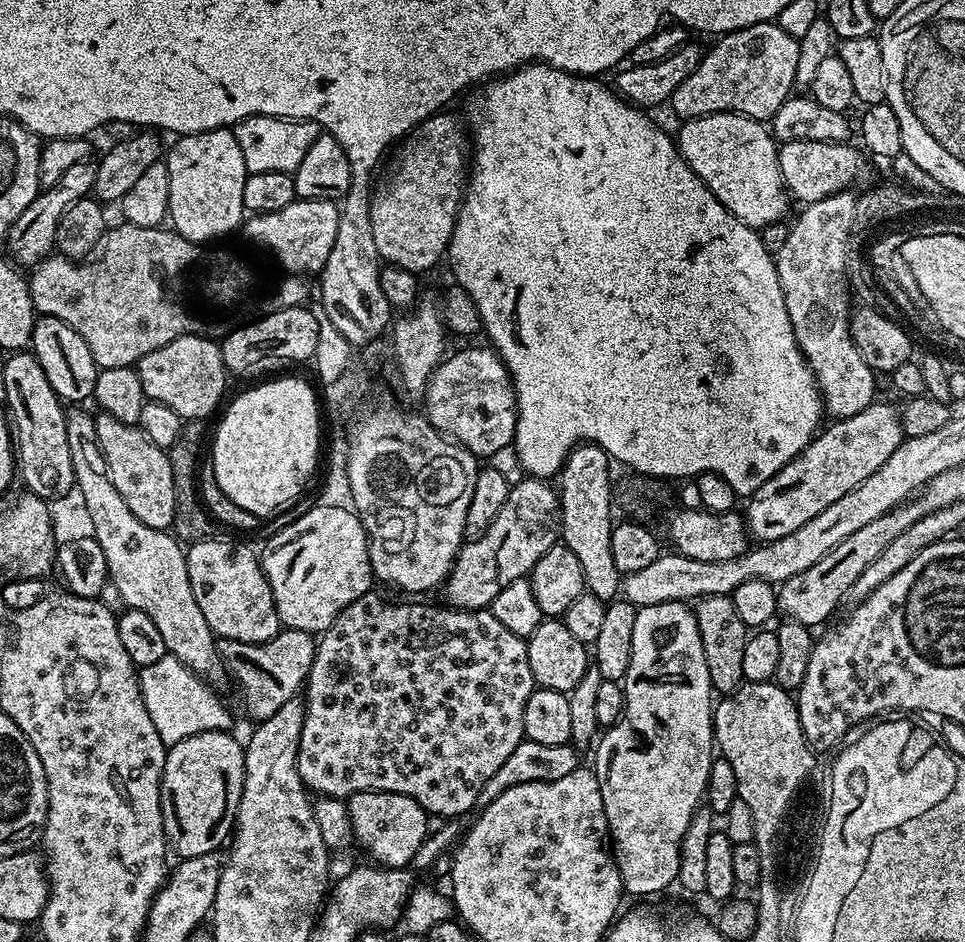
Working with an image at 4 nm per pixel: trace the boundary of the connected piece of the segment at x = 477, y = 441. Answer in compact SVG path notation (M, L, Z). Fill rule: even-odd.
M491 347L464 348L461 352L445 355L444 359L428 380L422 401L428 407L426 417L429 423L477 458L492 456L513 443L516 435L516 392L512 388L512 379L508 376L508 367L501 362Z

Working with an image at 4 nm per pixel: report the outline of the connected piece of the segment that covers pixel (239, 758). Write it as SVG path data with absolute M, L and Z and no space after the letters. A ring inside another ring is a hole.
M231 731L203 732L194 734L167 749L160 783L160 809L164 823L164 838L168 841L171 851L177 852L177 857L216 852L219 844L224 839L225 843L233 831L244 785L245 745L241 741L239 744L232 735Z

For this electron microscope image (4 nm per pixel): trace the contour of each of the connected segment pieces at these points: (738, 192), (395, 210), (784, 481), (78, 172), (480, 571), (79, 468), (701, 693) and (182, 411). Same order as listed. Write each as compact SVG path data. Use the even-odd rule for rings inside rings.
M715 112L709 116L698 116L695 120L681 123L678 147L684 160L706 182L706 186L725 204L744 224L757 230L767 224L774 224L785 219L784 211L788 208L789 193L784 186L780 173L780 154L777 141L771 131L761 121L741 116L739 112Z
M444 115L428 117L404 137L399 145L396 165L389 170L388 177L372 189L369 214L379 259L397 268L405 268L407 272L423 274L427 268L445 259L456 225L458 205L466 187L466 152L460 149L460 128Z
M879 402L867 404L858 414L836 418L831 423L747 501L746 527L757 541L786 538L786 534L794 534L798 526L806 526L810 518L822 514L822 510L838 502L842 494L850 494L850 490L866 482L906 438L899 411Z
M85 162L78 166L70 166L70 170L66 170L66 174L60 176L59 182L45 187L40 195L34 198L34 202L30 202L30 206L26 206L26 210L22 210L22 214L18 214L18 218L12 223L6 237L9 252L7 255L20 266L35 266L45 259L56 248L56 227L62 214L74 202L85 199L92 192L95 181L96 164Z
M523 478L511 485L508 501L494 522L475 538L461 544L455 563L442 584L447 603L456 610L484 610L510 582L527 577L532 567L560 539L560 497L551 483L540 478Z
M72 411L67 413L67 417L66 438L70 438L70 458L76 475L74 488L77 493L80 491L80 500L84 503L81 504L83 511L88 512L91 521L94 522L93 537L102 546L103 554L106 556L108 577L113 589L116 588L128 608L142 610L154 620L154 626L158 627L162 638L165 639L169 655L178 658L197 674L212 671L218 662L216 654L218 642L212 627L206 622L202 610L194 599L183 545L169 531L148 527L131 514L129 506L122 499L122 494L119 494L114 484L110 482L104 455L101 454L96 441L95 419L91 415L88 417L84 412Z
M671 600L654 606L639 609L634 618L634 642L628 672L622 681L624 689L624 711L617 720L599 737L595 745L596 764L594 771L600 783L602 806L606 810L608 835L612 842L612 855L616 857L616 865L620 871L620 882L625 893L632 896L652 896L663 888L677 883L679 874L680 843L686 828L690 826L691 816L701 807L708 790L710 766L714 759L714 693L710 682L710 670L706 666L706 654L702 650L702 638L698 630L695 611L687 603Z
M193 334L174 338L160 349L143 356L135 369L145 397L154 402L162 402L162 406L170 406L170 410L174 410L185 421L204 420L216 407L221 407L226 369L219 343L207 335Z

